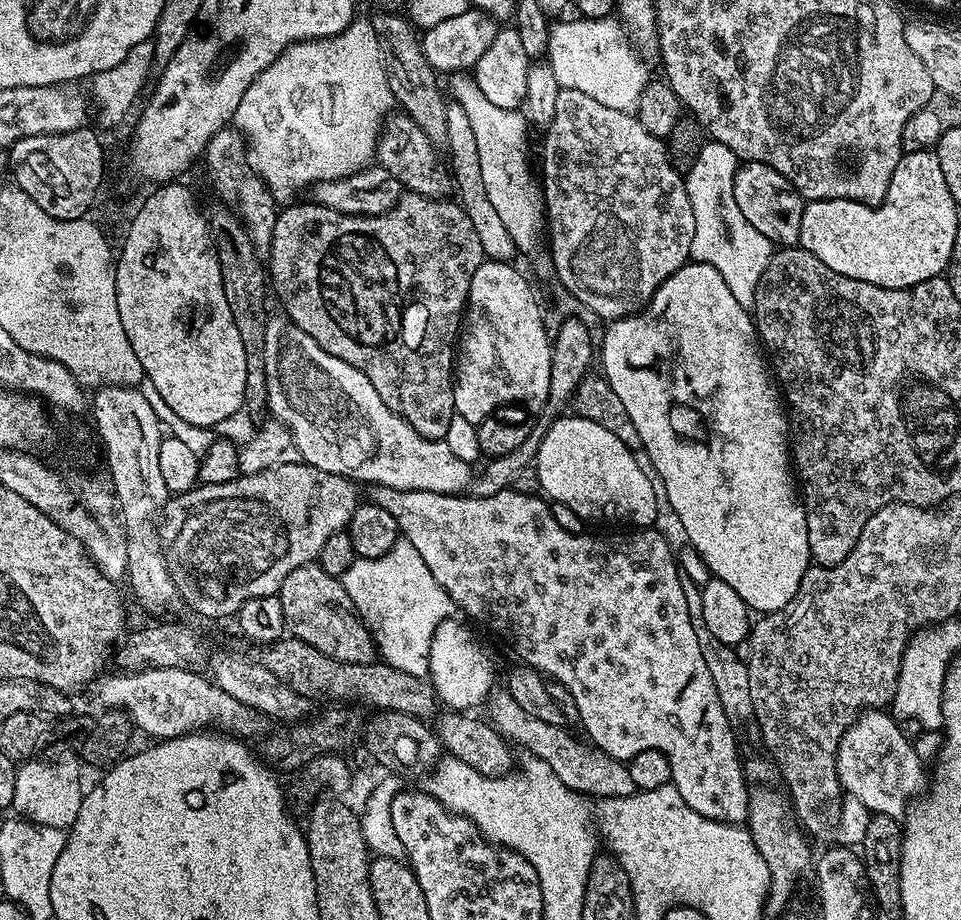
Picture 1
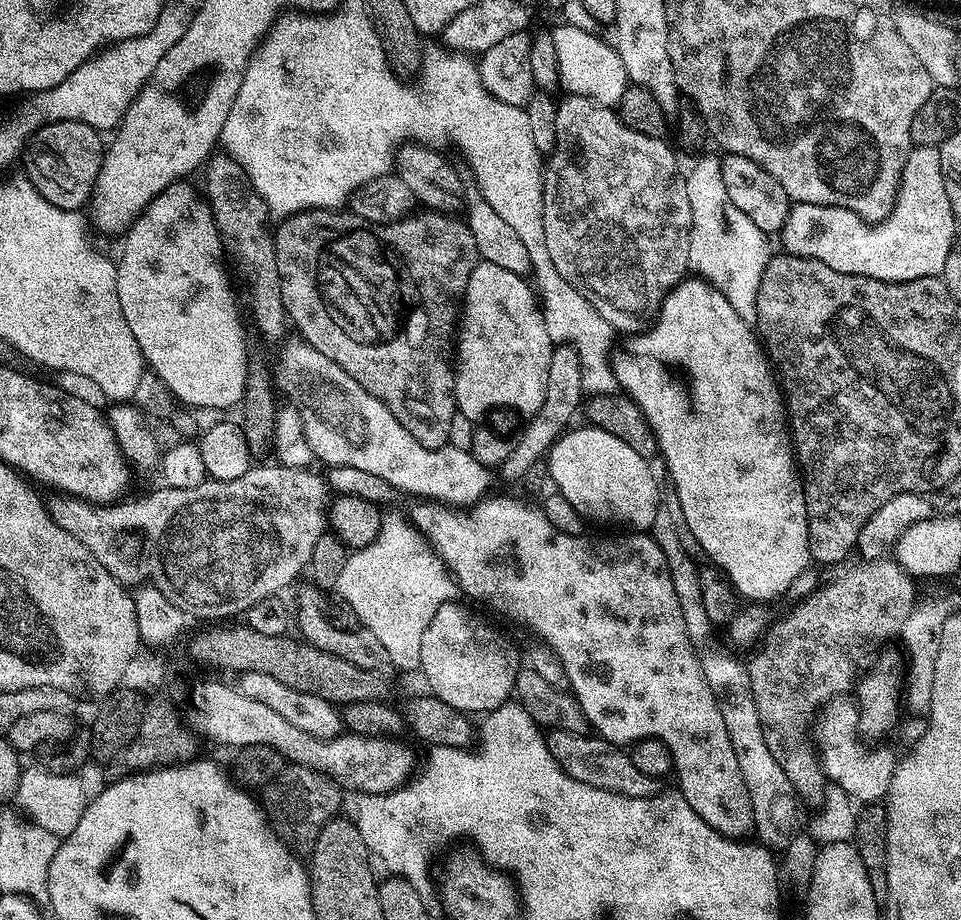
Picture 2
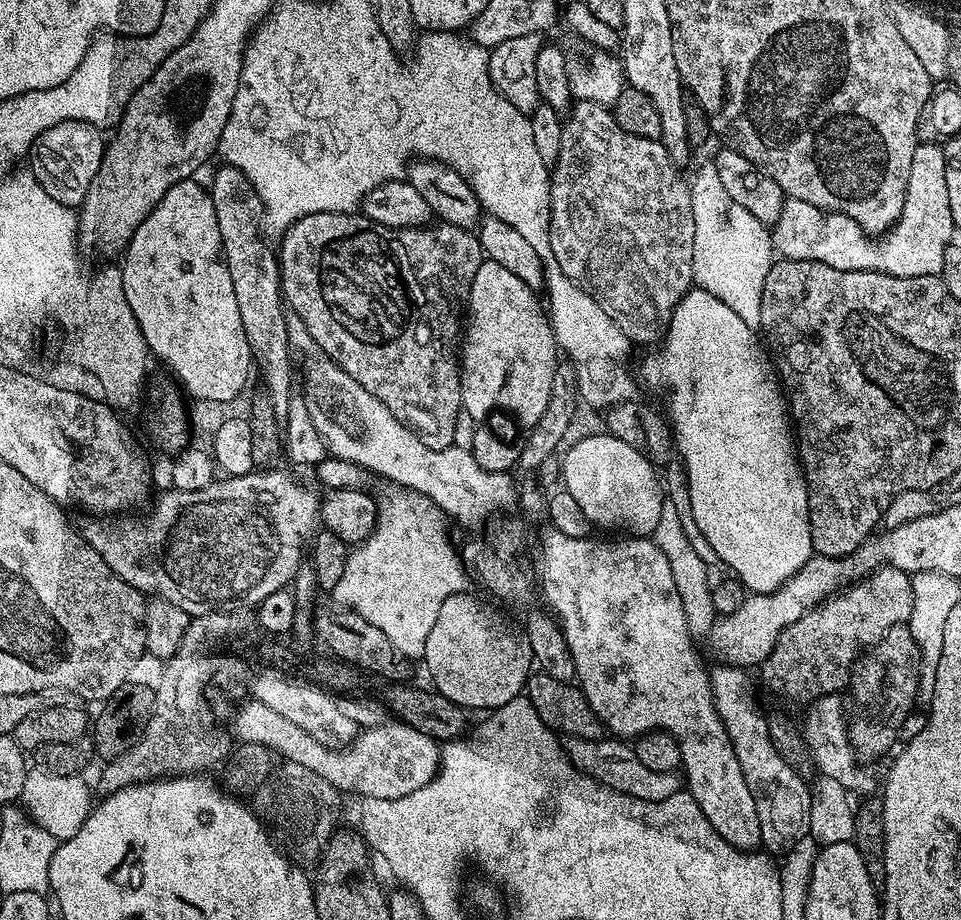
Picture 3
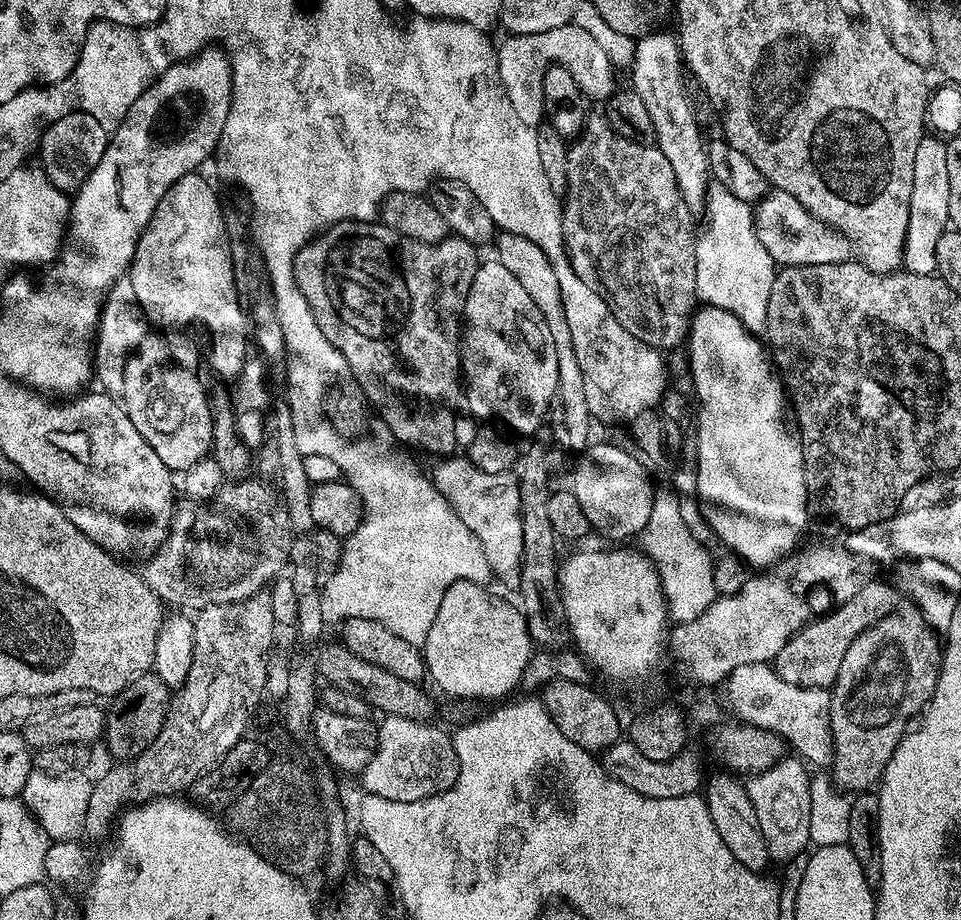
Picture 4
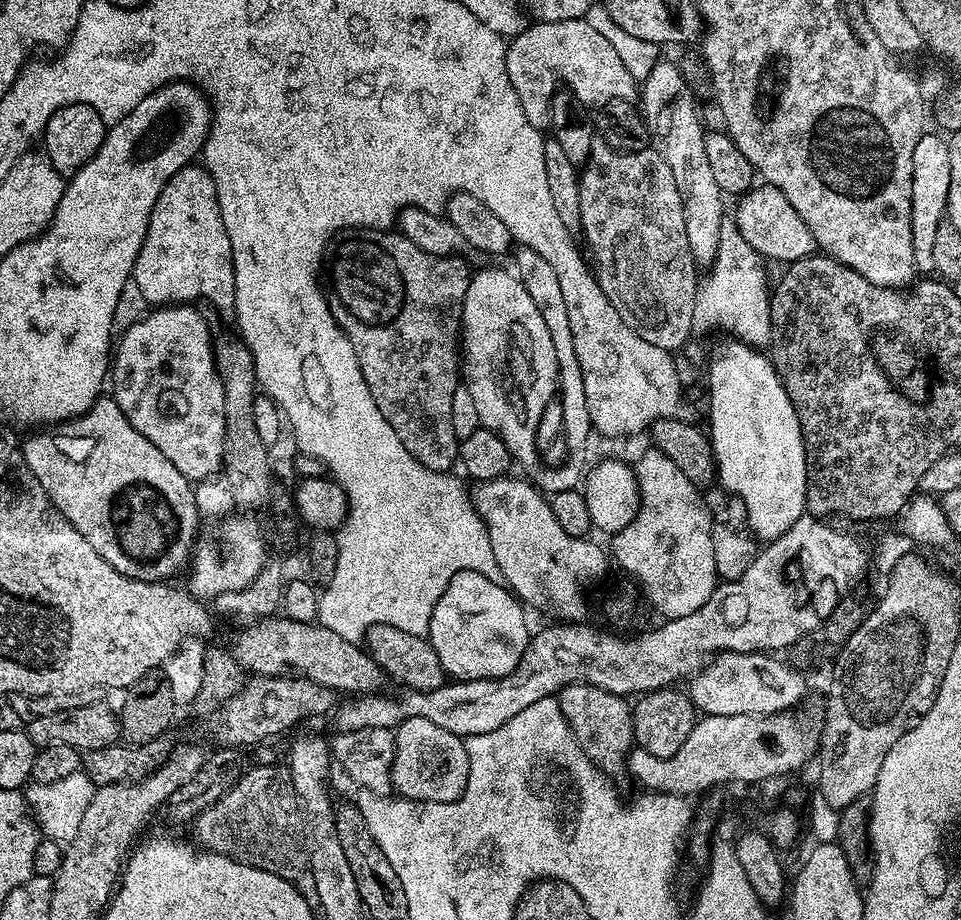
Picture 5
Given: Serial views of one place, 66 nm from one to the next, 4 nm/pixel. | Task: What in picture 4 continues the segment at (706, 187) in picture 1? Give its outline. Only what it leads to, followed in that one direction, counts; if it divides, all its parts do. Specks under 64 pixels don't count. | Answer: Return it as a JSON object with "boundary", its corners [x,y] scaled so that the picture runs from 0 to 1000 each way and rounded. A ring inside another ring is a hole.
{"boundary":[[[746,203],[735,222],[737,249],[727,253],[724,261],[724,290],[728,300],[737,304],[733,309],[733,322],[738,326],[749,326],[749,335],[766,335],[778,352],[791,357],[791,348],[797,349],[795,322],[801,322],[810,288],[797,276],[797,267],[789,261],[784,223],[772,220],[760,211],[760,207]]]}

